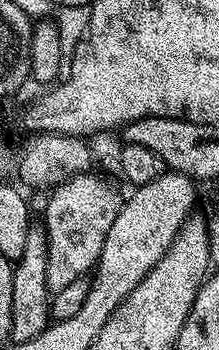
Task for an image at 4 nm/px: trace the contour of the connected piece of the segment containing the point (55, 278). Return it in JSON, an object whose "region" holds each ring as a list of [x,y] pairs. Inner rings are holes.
{"region":[[[90,175],[73,176],[49,193],[44,227],[48,242],[48,288],[51,293],[64,290],[64,286],[83,279],[97,265],[104,238],[108,238],[108,230],[112,230],[112,222],[120,207],[120,196],[100,177]]]}

